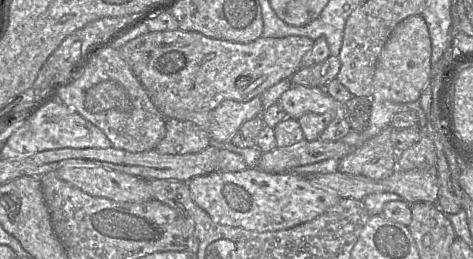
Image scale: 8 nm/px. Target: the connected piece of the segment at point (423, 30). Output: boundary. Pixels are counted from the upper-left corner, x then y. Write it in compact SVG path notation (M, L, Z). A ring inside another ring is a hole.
M410 16L402 20L389 36L378 57L372 83L372 101L400 104L419 101L430 77L431 53L431 39L422 16Z

